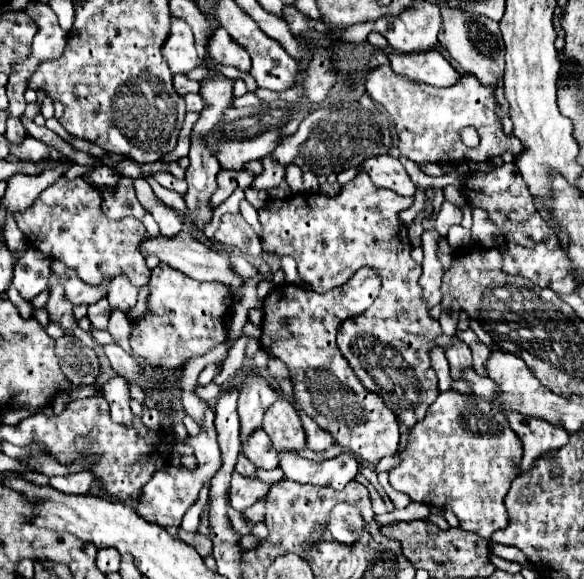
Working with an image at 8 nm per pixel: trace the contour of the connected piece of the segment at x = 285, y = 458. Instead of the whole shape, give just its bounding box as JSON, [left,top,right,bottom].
[280,452,360,490]

